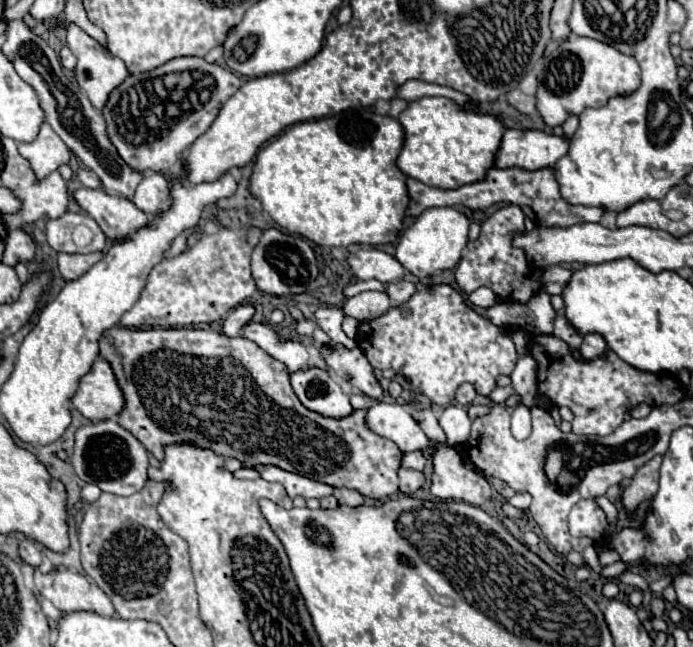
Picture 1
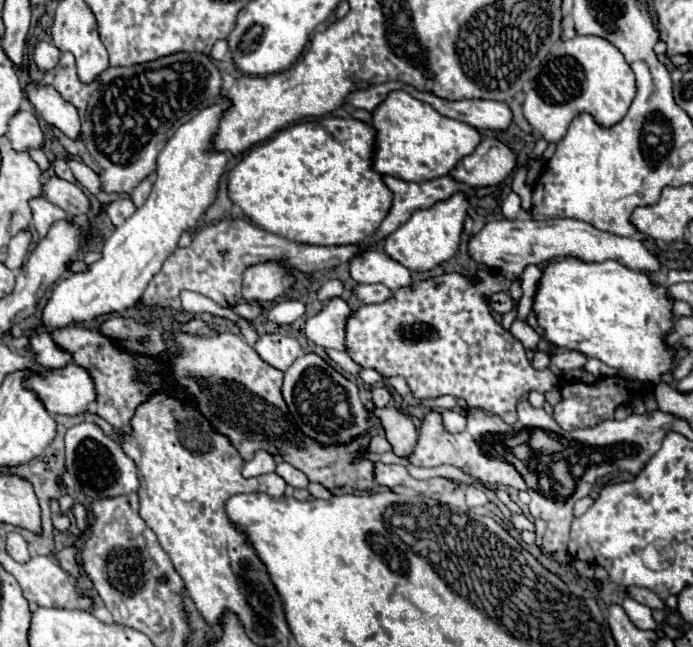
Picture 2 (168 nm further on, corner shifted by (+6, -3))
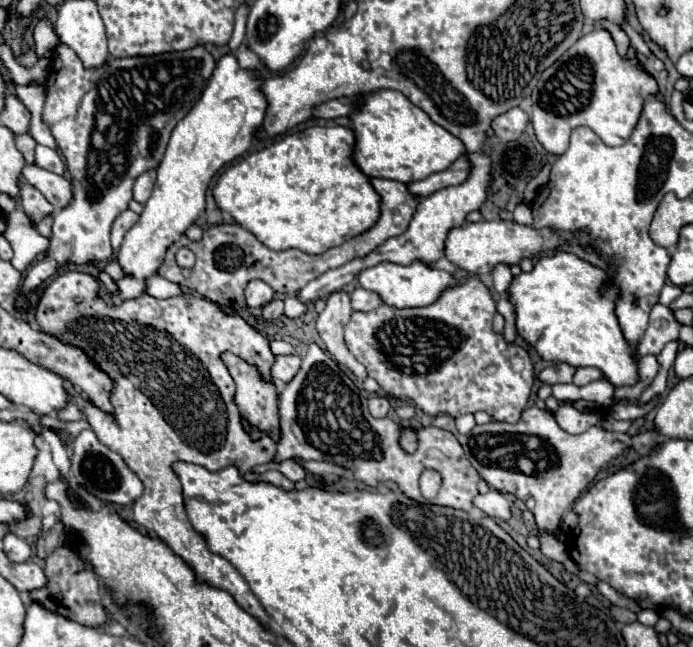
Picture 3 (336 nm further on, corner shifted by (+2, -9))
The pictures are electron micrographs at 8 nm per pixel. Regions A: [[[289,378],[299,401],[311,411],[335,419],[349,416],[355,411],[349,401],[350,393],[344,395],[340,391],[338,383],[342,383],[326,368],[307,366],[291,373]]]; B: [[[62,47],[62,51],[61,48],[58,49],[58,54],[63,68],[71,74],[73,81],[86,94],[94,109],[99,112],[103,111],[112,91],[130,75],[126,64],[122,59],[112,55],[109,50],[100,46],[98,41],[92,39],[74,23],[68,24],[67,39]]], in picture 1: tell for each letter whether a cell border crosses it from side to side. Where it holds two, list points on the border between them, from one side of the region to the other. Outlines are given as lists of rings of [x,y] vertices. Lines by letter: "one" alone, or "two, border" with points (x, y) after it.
A: one
B: two, border (64, 44), (69, 48), (76, 60), (71, 74)

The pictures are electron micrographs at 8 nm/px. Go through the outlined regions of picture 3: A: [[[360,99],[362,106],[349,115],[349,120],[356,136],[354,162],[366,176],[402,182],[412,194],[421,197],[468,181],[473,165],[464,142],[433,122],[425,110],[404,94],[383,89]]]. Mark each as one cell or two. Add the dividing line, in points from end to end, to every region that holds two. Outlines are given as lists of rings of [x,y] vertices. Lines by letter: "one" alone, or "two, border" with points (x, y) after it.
A: two, border (467, 153), (460, 155), (444, 169), (432, 173), (424, 179), (407, 184)

